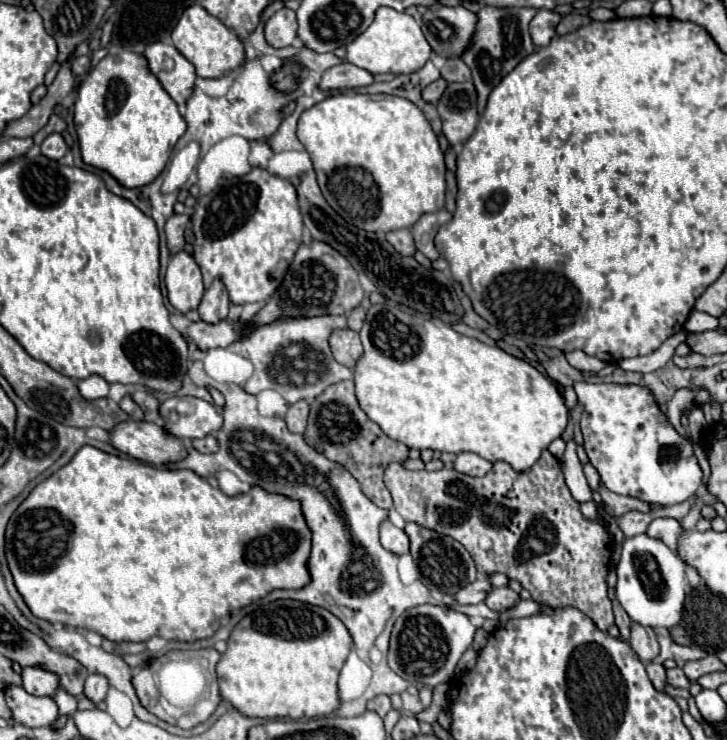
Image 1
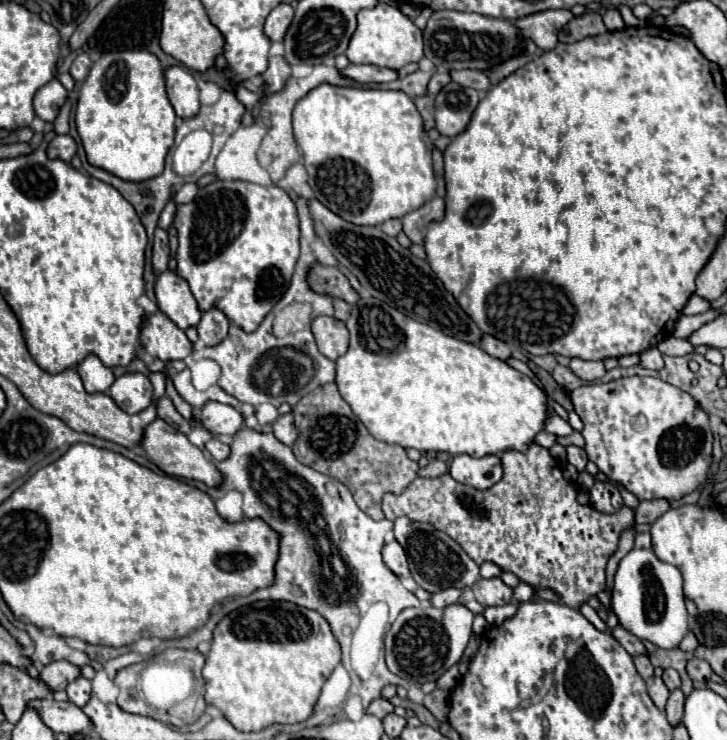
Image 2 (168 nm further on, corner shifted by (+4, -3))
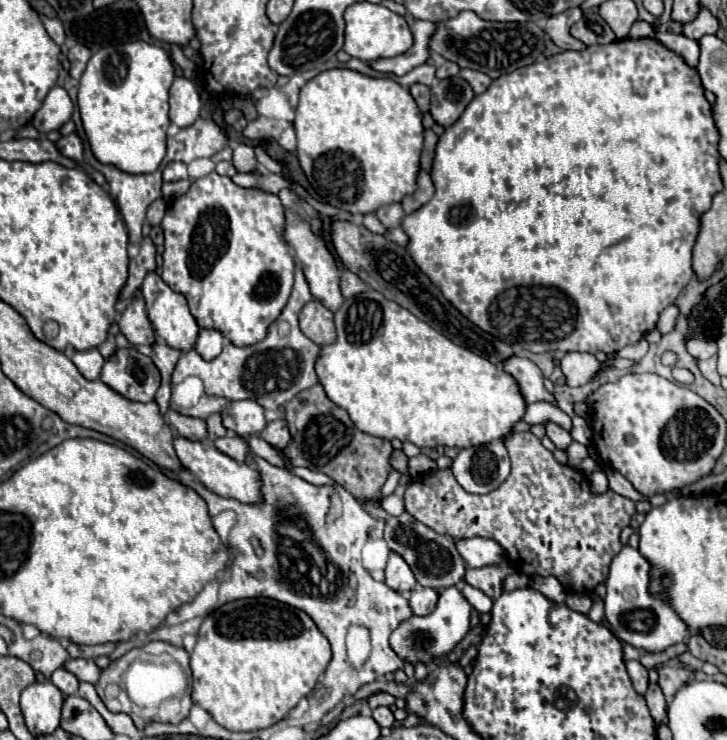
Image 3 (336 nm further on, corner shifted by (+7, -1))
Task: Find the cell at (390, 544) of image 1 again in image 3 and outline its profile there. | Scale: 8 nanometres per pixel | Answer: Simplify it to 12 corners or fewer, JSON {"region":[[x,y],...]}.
{"region":[[394,551],[386,585],[398,593],[416,585],[408,563]]}

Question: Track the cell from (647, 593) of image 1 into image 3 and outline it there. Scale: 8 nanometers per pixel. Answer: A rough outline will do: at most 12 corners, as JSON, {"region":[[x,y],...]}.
{"region":[[624,545],[604,609],[622,641],[644,651],[682,643],[688,627],[650,591],[650,561]]}

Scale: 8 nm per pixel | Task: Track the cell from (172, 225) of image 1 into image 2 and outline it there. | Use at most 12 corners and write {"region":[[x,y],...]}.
{"region":[[155,229],[153,271],[167,271],[169,239],[163,229]]}

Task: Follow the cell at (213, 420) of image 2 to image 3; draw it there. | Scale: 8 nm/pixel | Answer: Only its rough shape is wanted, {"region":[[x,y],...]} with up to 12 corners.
{"region":[[232,401],[220,411],[236,435],[260,433],[264,409],[256,401]]}

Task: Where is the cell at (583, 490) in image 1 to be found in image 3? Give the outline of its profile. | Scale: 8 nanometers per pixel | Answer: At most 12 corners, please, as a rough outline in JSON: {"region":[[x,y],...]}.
{"region":[[548,401],[526,407],[524,421],[530,425],[556,423],[570,431],[568,417]]}

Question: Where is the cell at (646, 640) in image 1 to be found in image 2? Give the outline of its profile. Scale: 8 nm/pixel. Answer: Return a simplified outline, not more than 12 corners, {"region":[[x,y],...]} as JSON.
{"region":[[645,655],[635,657],[637,673],[643,679],[653,675],[653,665]]}

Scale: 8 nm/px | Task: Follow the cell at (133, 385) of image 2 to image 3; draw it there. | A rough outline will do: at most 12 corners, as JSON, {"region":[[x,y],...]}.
{"region":[[118,349],[100,381],[154,401],[160,373],[138,349]]}

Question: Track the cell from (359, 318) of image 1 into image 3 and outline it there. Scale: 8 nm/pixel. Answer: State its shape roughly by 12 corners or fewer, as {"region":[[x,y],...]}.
{"region":[[286,211],[284,237],[302,263],[314,299],[344,303],[334,257],[308,221]]}

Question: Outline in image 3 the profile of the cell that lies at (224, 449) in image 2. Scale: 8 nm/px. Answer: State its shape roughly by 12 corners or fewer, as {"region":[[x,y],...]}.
{"region":[[238,435],[214,441],[214,447],[238,463],[250,455]]}

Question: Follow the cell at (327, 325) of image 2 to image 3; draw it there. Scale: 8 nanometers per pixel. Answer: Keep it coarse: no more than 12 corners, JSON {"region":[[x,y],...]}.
{"region":[[310,301],[300,313],[302,333],[324,347],[336,341],[334,313]]}

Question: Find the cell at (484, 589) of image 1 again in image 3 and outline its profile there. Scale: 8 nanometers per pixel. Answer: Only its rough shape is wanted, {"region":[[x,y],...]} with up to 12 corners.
{"region":[[432,587],[412,591],[414,615],[428,615],[438,603],[438,591]]}

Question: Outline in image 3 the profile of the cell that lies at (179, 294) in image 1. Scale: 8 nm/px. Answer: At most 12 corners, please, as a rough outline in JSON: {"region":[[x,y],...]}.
{"region":[[158,273],[142,283],[148,317],[170,347],[192,349],[198,323]]}

